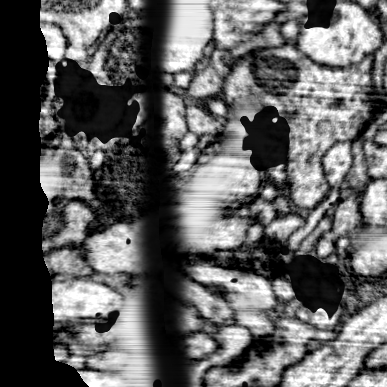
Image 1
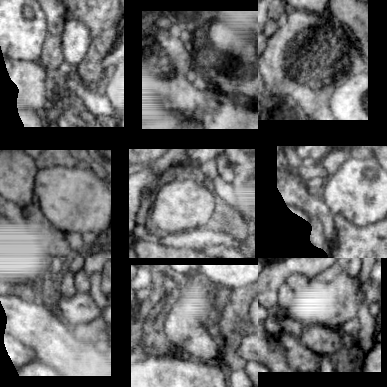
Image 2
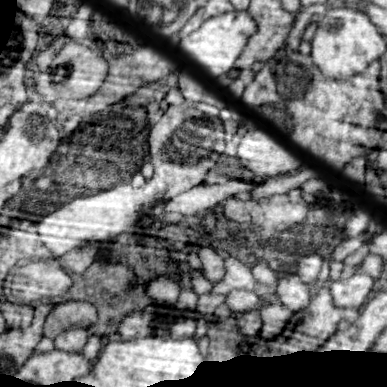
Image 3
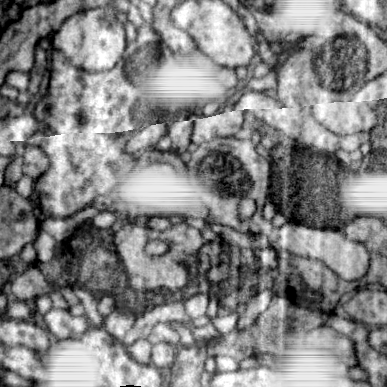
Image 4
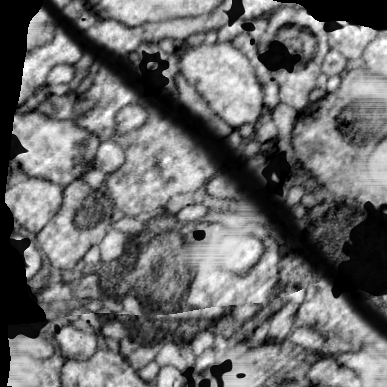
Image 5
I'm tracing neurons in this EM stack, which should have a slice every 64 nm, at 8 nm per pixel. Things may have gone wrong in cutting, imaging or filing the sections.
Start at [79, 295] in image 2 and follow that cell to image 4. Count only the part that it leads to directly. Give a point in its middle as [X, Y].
[61, 324]

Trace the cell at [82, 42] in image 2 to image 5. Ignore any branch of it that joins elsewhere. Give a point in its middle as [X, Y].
[108, 158]

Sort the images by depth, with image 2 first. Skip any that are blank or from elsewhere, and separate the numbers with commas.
2, 1, 3, 4, 5

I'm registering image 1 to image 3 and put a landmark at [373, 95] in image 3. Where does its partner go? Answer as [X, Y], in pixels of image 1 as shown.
[368, 86]

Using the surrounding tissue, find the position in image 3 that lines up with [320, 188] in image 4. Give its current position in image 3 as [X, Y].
[95, 154]

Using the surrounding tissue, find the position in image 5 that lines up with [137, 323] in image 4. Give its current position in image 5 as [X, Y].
[149, 344]

